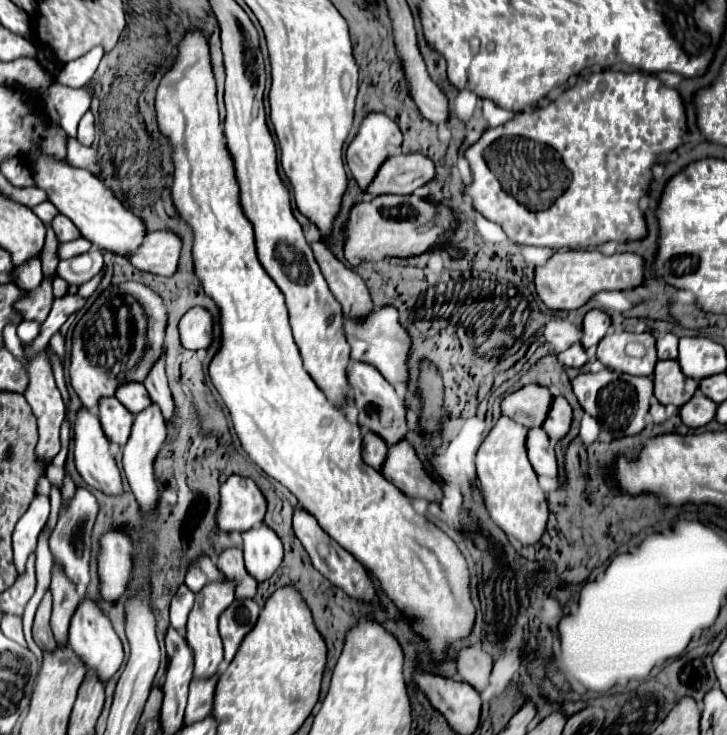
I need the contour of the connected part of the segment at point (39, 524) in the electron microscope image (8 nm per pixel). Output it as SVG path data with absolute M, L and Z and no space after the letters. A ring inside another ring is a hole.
M37 494L28 507L28 511L20 517L20 521L14 527L12 543L14 543L14 559L18 573L24 571L28 555L36 549L38 533L44 527L50 513L50 500L48 496Z

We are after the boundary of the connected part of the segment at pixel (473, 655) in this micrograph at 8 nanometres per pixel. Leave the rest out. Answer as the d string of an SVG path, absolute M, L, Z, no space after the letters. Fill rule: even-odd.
M460 647L452 649L452 659L458 667L458 677L470 683L476 691L482 691L488 685L488 677L492 671L492 655L480 651L476 647Z

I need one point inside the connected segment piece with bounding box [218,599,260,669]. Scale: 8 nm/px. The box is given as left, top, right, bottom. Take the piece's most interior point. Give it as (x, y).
(239, 618)

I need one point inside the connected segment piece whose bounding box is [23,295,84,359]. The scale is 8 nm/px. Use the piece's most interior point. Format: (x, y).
(61, 308)

